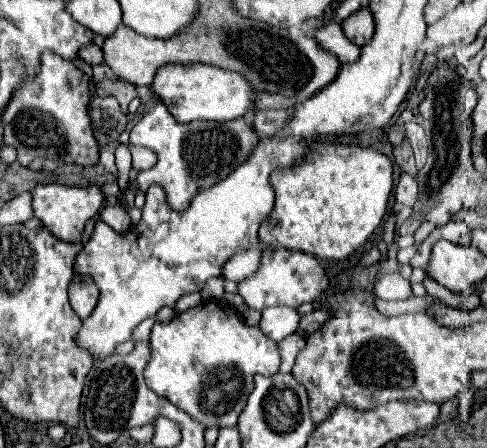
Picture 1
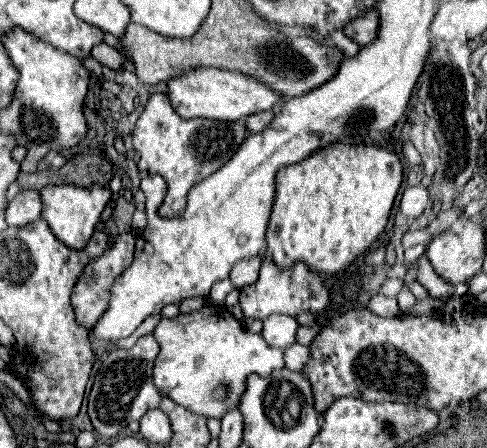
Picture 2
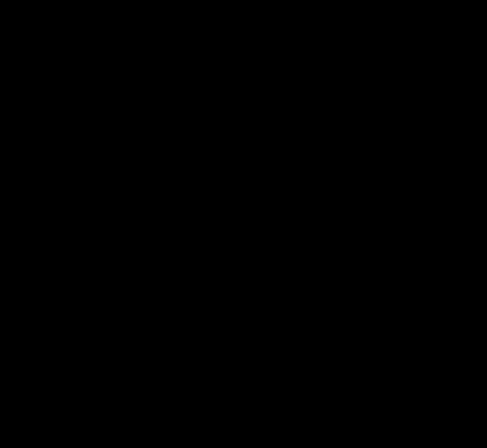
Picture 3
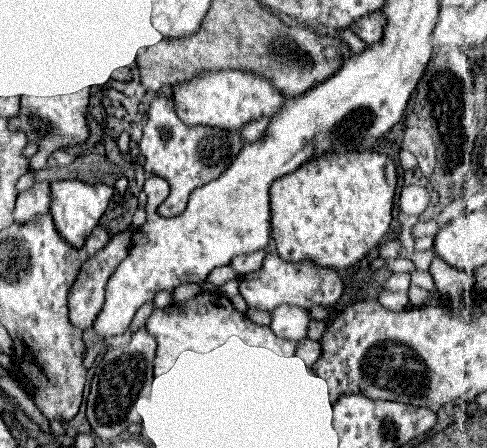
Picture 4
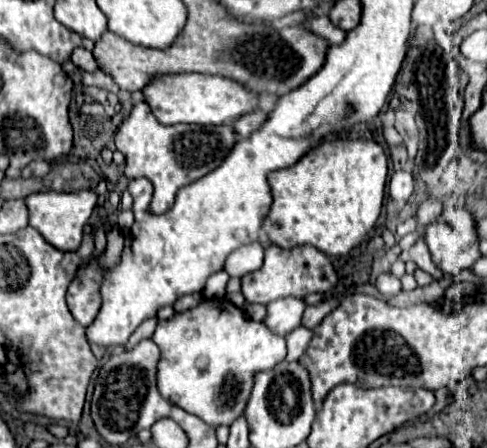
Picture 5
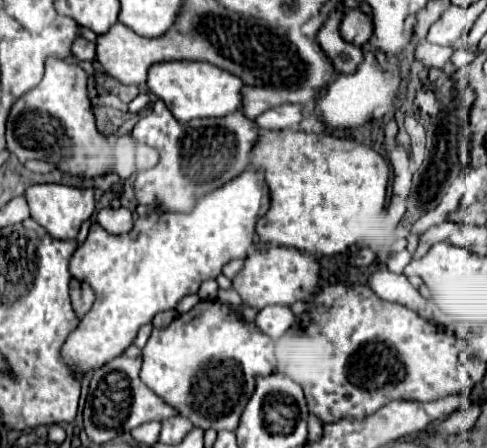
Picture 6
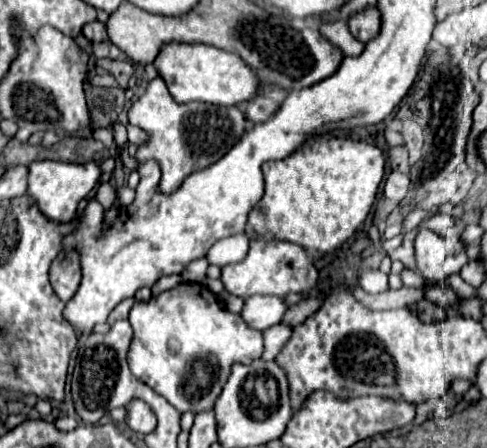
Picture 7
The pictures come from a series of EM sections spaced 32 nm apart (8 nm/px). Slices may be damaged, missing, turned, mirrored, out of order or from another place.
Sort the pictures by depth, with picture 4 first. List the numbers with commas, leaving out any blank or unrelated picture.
4, 2, 5, 7, 1, 6

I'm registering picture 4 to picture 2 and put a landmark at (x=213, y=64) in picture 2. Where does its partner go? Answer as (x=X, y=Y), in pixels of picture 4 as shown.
(x=213, y=62)

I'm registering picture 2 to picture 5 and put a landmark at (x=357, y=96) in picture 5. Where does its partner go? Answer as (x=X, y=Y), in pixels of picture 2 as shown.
(x=371, y=105)

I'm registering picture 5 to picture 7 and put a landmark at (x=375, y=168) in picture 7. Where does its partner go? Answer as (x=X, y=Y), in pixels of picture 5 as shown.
(x=378, y=165)

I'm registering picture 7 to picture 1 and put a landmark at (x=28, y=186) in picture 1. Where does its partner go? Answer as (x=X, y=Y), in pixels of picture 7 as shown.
(x=23, y=161)

